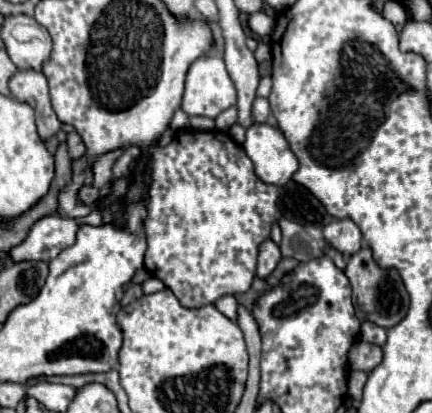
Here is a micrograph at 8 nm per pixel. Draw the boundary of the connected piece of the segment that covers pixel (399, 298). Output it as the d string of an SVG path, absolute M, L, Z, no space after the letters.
M363 243L363 247L349 257L347 267L345 267L345 275L351 281L351 287L353 287L353 305L355 305L357 317L361 321L371 321L371 323L375 323L379 327L389 329L389 327L397 325L407 315L409 295L405 291L405 285L403 285L399 273L395 269L381 269L375 263L367 243Z

